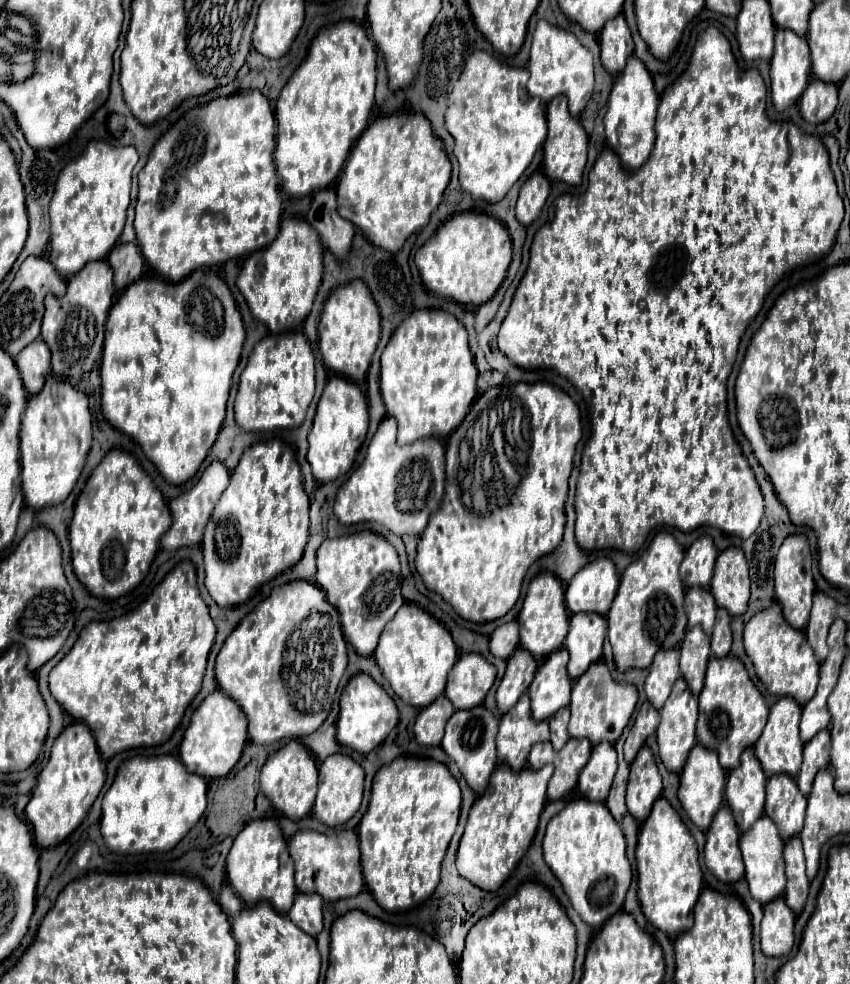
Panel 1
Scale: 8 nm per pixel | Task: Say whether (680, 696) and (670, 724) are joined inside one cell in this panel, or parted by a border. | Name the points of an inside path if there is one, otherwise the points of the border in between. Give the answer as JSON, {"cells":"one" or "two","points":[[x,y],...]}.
{"cells":"one","points":[[676,712]]}

